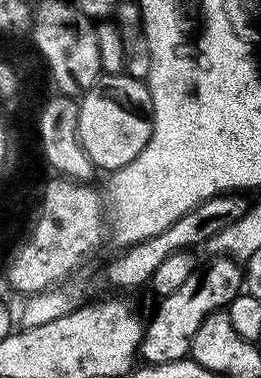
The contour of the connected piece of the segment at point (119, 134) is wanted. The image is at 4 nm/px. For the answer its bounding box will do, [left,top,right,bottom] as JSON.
[77,74,152,172]

